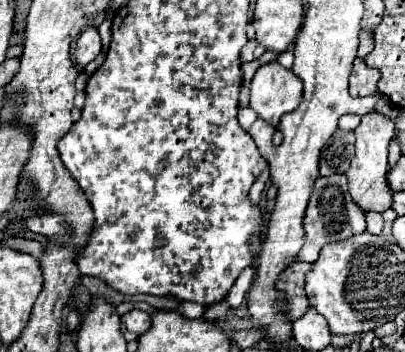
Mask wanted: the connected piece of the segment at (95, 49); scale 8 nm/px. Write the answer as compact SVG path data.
M89 26L77 40L75 62L77 66L87 66L101 52L101 36L95 26Z

